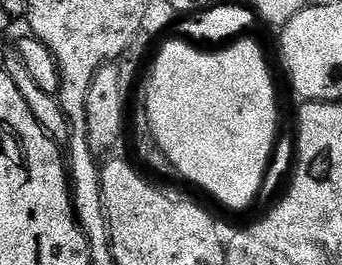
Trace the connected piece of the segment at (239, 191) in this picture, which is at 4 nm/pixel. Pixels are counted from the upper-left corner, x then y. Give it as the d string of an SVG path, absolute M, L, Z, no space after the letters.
M168 48L164 53L155 54L155 67L151 70L151 79L147 82L147 115L151 125L151 134L155 142L165 152L173 164L178 177L188 178L195 186L200 186L207 194L212 194L223 206L231 210L243 210L259 194L263 186L263 177L267 174L267 165L271 162L271 153L275 150L275 133L279 130L279 106L275 103L275 82L271 79L271 70L267 67L267 58L260 48L237 48L236 51L224 52L220 58L200 56L196 50Z

